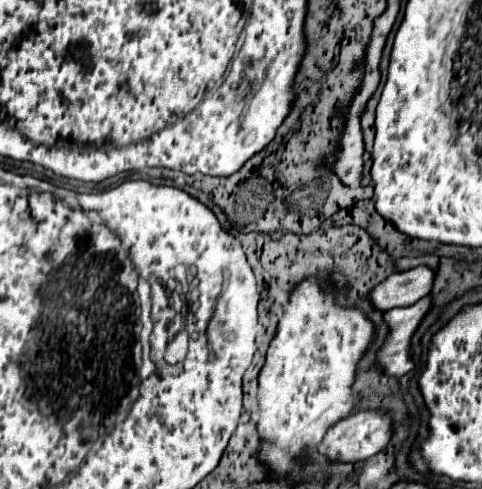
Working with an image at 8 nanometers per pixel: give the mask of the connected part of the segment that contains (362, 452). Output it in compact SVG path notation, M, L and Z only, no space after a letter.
M359 411L355 415L349 415L345 421L337 421L329 433L325 433L325 441L321 441L321 455L329 457L329 461L335 463L357 463L363 461L379 451L385 449L391 437L391 419L385 415L385 411Z

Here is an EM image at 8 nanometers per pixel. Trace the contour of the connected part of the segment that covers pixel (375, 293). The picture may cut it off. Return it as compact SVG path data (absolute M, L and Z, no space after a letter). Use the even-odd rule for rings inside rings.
M415 267L403 273L393 273L375 285L369 293L369 301L377 311L389 311L393 307L409 307L421 297L429 295L433 285L433 271L427 267Z

